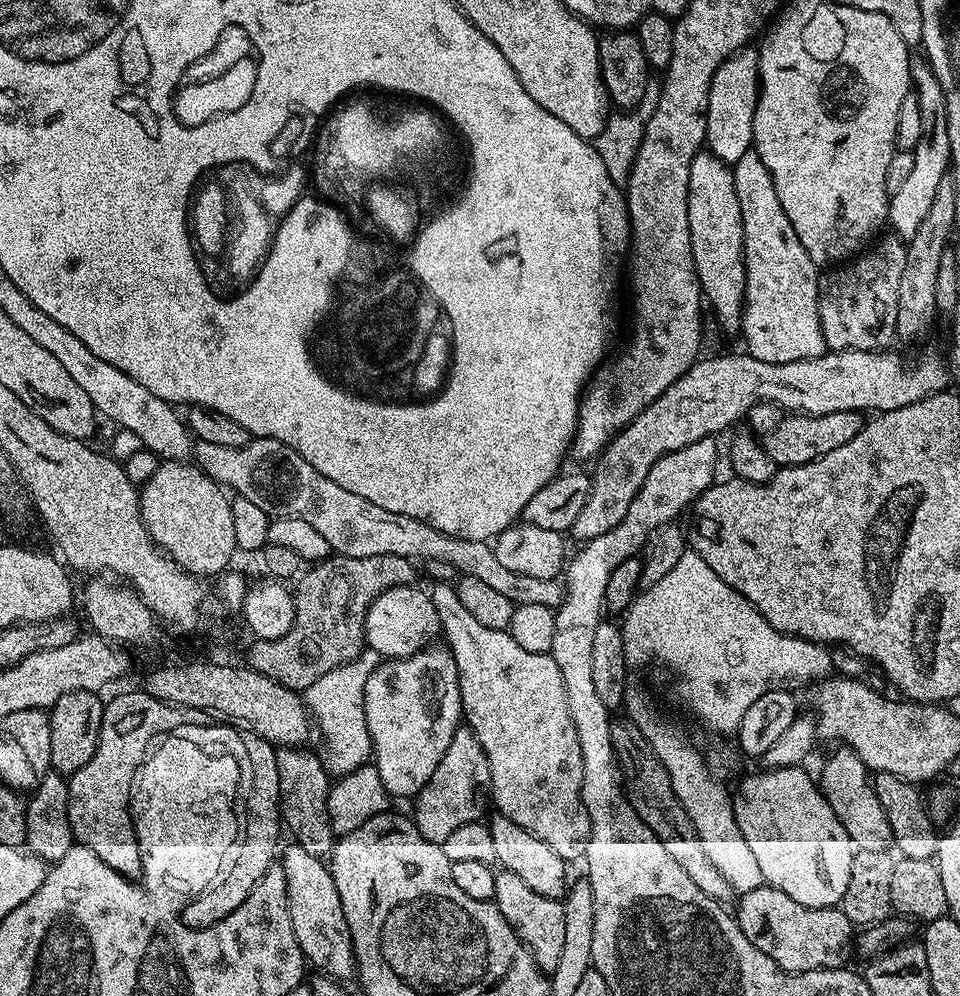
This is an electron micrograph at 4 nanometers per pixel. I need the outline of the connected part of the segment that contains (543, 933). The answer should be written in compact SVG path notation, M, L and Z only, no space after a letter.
M503 870L496 872L494 890L496 891L494 903L502 914L502 918L510 922L510 926L526 945L537 966L546 974L551 974L558 966L562 955L564 931L566 930L563 903L560 900L538 894L538 890L530 890L530 886L526 886L526 882L518 878L518 874L510 874Z

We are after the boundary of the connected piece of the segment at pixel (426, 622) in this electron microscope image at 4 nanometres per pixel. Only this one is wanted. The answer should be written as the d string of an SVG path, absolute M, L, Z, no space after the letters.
M405 582L386 589L374 598L364 618L364 642L381 658L402 660L429 647L440 632L441 609L420 588L411 588Z

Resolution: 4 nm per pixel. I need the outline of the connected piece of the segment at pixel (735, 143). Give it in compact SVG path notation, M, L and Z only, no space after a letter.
M755 47L741 48L714 74L710 82L710 102L706 110L707 151L713 152L723 164L734 166L742 154L753 151L754 110L760 97L760 53Z

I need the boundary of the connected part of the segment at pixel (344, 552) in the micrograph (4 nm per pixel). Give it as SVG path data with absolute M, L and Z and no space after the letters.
M269 436L249 438L246 446L216 446L214 442L196 440L195 463L210 479L242 498L250 498L269 518L293 516L302 518L314 526L322 538L326 538L329 549L337 556L371 558L373 554L398 554L406 562L420 559L421 562L450 562L460 576L479 578L498 594L510 598L513 606L546 606L559 608L564 601L564 585L559 579L533 578L527 574L514 574L505 564L498 562L492 544L486 540L458 538L434 530L418 518L406 514L394 514L394 510L382 510L374 502L366 502L359 494L353 494L318 474L302 454L298 454L286 442L278 442Z

